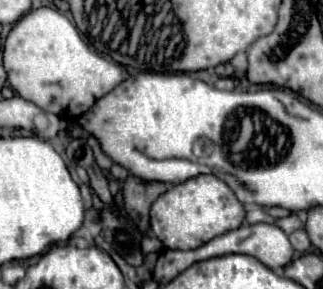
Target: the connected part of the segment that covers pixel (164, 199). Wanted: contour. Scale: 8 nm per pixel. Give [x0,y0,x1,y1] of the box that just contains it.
[150,175,244,249]

